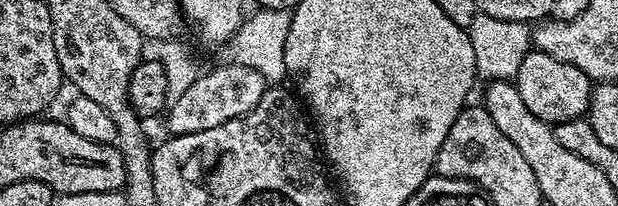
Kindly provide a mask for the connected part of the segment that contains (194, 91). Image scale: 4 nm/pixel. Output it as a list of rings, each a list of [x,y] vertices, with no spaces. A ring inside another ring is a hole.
[[[228,64],[229,66],[217,66],[214,70],[198,73],[197,79],[179,96],[179,100],[173,102],[167,110],[169,114],[170,135],[190,134],[191,132],[203,132],[207,128],[219,128],[219,124],[227,124],[227,120],[241,118],[263,96],[267,89],[267,83],[255,68]]]

